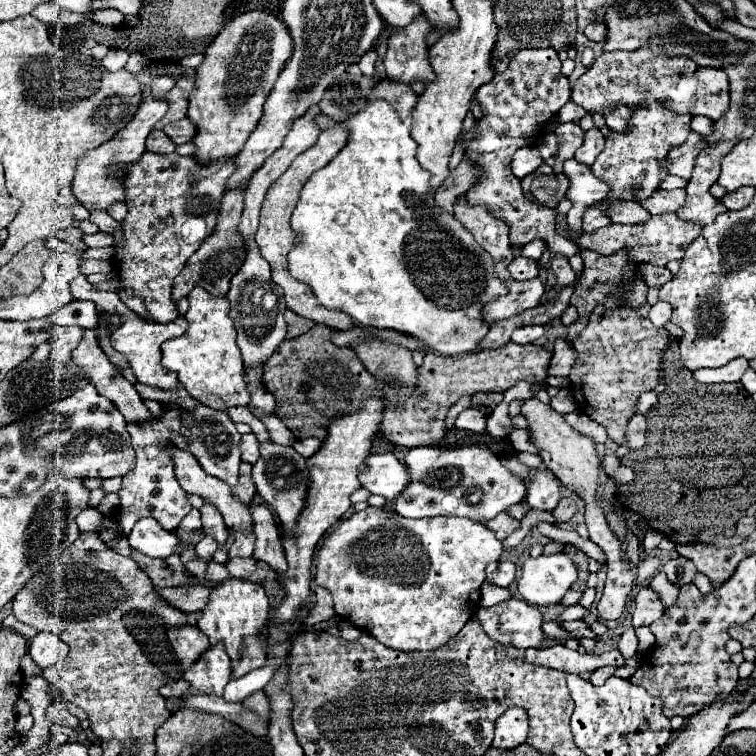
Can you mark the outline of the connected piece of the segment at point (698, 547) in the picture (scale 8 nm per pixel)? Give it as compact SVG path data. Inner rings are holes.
M700 542L693 544L679 544L677 546L678 553L693 553L693 562L697 566L699 572L707 574L711 578L713 586L719 586L721 582L725 582L739 560L743 560L743 544L731 546L731 548L715 548L705 546Z

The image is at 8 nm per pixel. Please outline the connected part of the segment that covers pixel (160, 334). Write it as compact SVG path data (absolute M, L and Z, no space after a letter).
M80 274L71 282L71 294L73 298L79 298L79 300L93 300L97 304L99 310L107 310L107 312L115 312L119 318L121 318L121 326L117 330L111 332L111 346L121 352L135 378L145 384L145 386L151 386L151 388L161 388L161 390L177 390L177 376L175 374L169 374L163 370L163 366L159 364L161 360L161 344L169 338L175 338L175 336L181 336L185 334L187 330L187 320L183 316L179 316L177 320L173 322L167 322L167 324L155 324L155 322L145 322L141 316L137 316L131 308L127 308L127 304L119 298L119 294L115 292L91 292L91 284L87 281L87 278Z

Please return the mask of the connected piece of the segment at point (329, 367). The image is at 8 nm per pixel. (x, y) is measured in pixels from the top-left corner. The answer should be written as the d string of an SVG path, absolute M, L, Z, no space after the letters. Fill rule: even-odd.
M321 324L299 338L281 342L273 358L265 362L263 382L277 398L277 416L299 440L309 436L323 440L329 418L359 410L361 400L371 392L379 394L379 398L383 396L381 384L365 370L355 350L335 346L329 340L329 328Z

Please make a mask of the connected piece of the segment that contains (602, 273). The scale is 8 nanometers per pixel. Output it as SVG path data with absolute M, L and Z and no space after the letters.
M629 248L619 250L611 256L603 256L597 252L589 252L589 250L581 250L581 258L585 262L585 270L573 290L571 296L571 306L577 308L579 318L575 324L569 326L569 344L573 344L573 340L585 330L591 312L595 310L595 306L605 306L605 308L623 308L623 306L631 306L631 308L641 308L643 304L647 304L647 292L649 286L647 282L641 278L637 266L639 262L629 258Z

